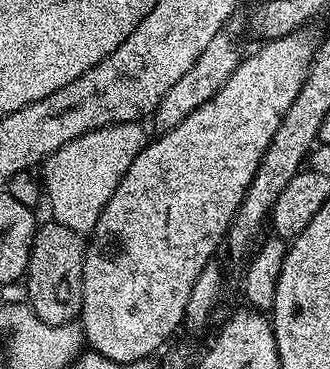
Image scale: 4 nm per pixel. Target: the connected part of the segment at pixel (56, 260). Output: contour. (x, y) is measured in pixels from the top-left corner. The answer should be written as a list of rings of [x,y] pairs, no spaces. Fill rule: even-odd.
[[[56,222],[42,223],[33,235],[29,255],[29,271],[23,277],[23,285],[29,291],[27,303],[43,322],[51,326],[74,323],[80,317],[83,302],[83,266],[87,251],[82,233],[67,230]]]

